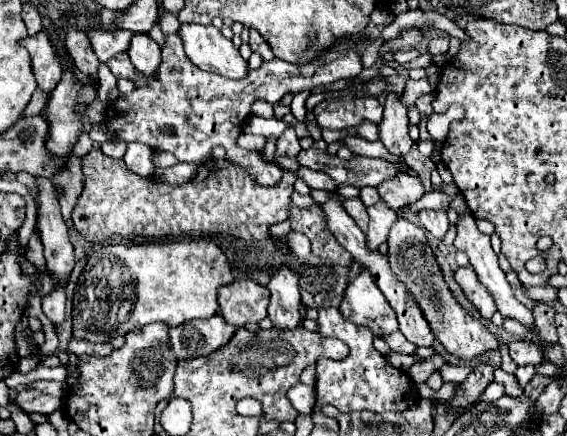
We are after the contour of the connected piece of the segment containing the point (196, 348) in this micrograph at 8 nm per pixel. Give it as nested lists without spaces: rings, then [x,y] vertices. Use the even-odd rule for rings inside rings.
[[[221,315],[209,319],[193,319],[171,329],[171,345],[179,359],[201,357],[217,351],[233,337],[235,327]]]

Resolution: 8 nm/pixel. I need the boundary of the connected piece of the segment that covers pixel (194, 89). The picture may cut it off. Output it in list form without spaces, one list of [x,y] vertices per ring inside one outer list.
[[[177,33],[167,35],[161,47],[161,65],[153,77],[145,77],[135,71],[127,53],[109,59],[107,67],[113,75],[125,77],[135,83],[135,91],[119,95],[105,109],[105,125],[113,127],[109,141],[113,143],[143,143],[153,153],[173,153],[179,162],[195,163],[197,166],[211,157],[213,147],[221,145],[227,151],[227,159],[239,167],[249,169],[259,183],[273,187],[281,177],[281,169],[273,163],[263,163],[257,151],[245,151],[237,145],[243,121],[251,113],[251,105],[257,99],[277,103],[287,91],[299,93],[303,89],[313,89],[319,85],[329,85],[341,79],[349,79],[361,73],[361,55],[357,51],[327,53],[327,57],[309,61],[305,65],[287,63],[281,59],[265,61],[259,69],[251,69],[245,79],[233,81],[215,73],[205,73],[195,67],[183,51],[181,37]]]

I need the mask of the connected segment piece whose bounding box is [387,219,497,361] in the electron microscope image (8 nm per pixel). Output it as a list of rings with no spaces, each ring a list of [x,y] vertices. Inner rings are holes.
[[[399,219],[397,225],[391,227],[391,233],[387,239],[387,259],[389,259],[389,267],[393,275],[397,275],[397,281],[405,287],[407,295],[413,301],[417,301],[417,307],[421,307],[421,313],[425,315],[435,341],[439,341],[449,355],[455,355],[465,361],[473,361],[485,351],[497,349],[497,339],[487,329],[485,321],[477,321],[471,313],[467,313],[457,303],[453,291],[443,279],[443,271],[437,263],[435,253],[431,251],[427,243],[423,227],[417,227],[407,219]]]

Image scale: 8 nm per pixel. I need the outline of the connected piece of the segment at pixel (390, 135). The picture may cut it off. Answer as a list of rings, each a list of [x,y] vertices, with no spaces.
[[[389,91],[383,103],[383,119],[379,123],[379,139],[395,155],[405,155],[413,147],[413,141],[407,133],[409,119],[407,107],[401,103],[401,97],[395,91]]]

